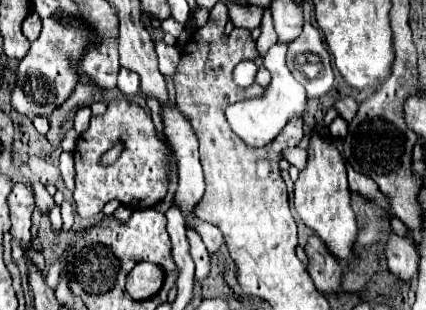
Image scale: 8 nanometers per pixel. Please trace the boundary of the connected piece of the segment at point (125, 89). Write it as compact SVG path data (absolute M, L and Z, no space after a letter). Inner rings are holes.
M120 69L118 89L120 89L124 95L128 95L128 97L136 95L136 93L140 91L140 77L138 77L138 73L132 71L132 69Z

